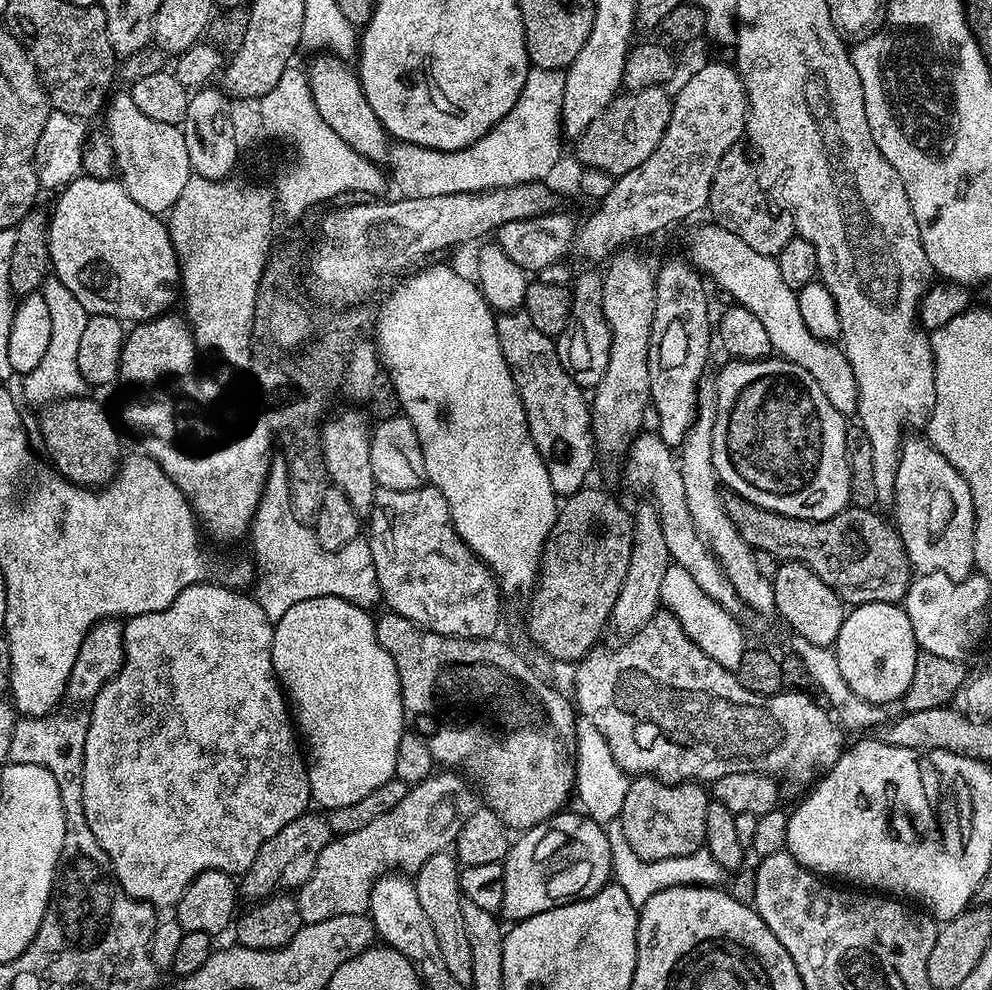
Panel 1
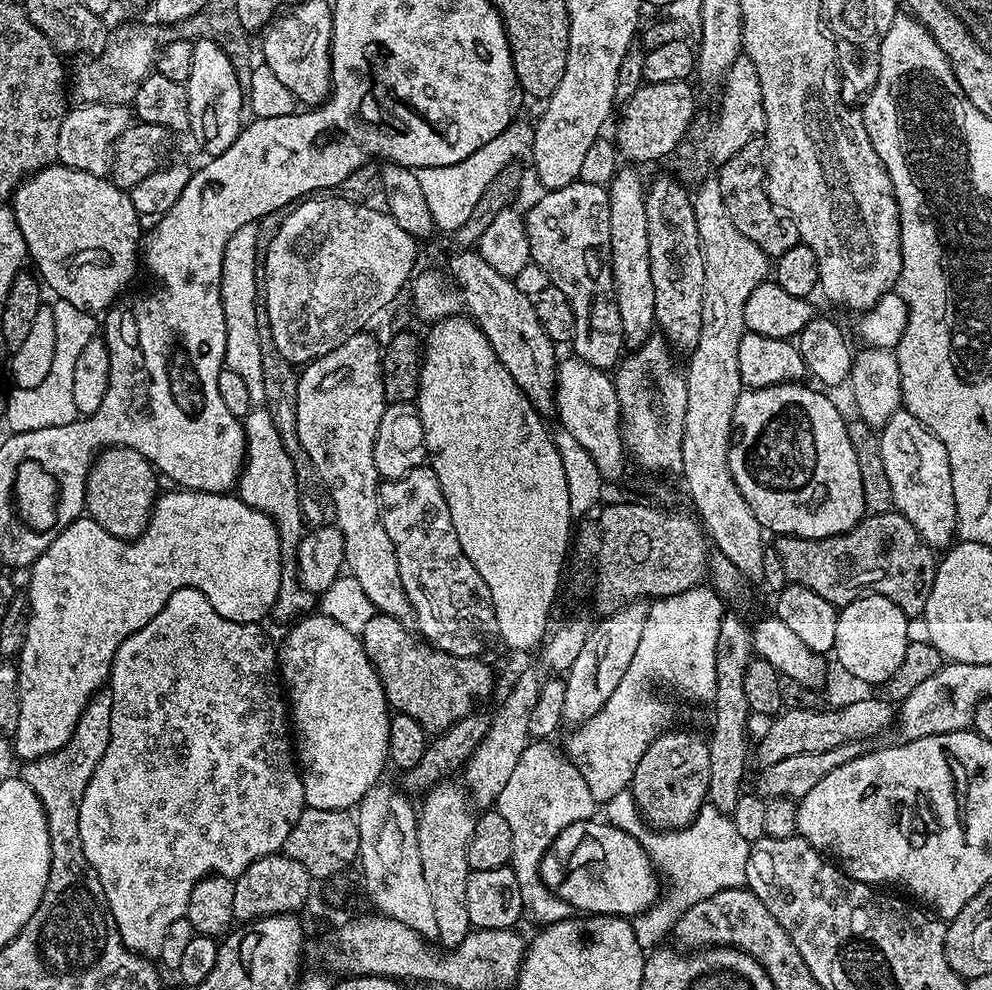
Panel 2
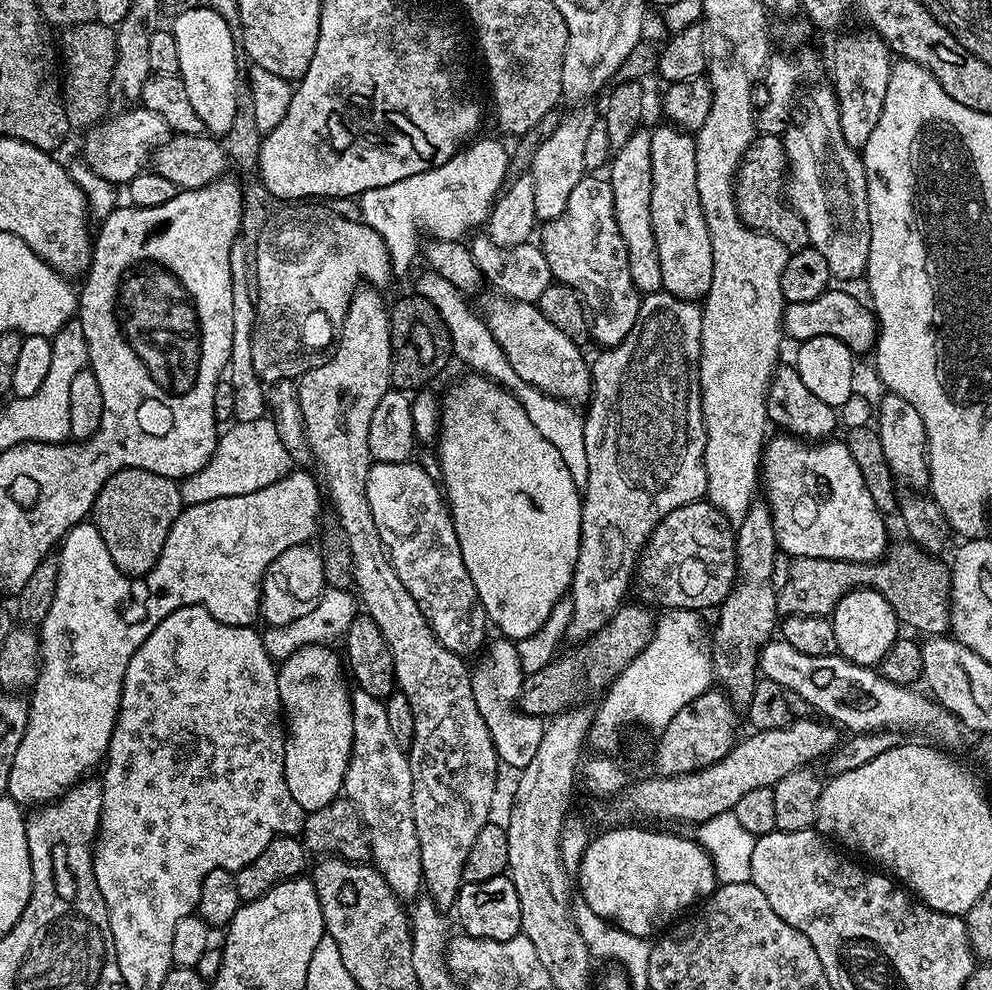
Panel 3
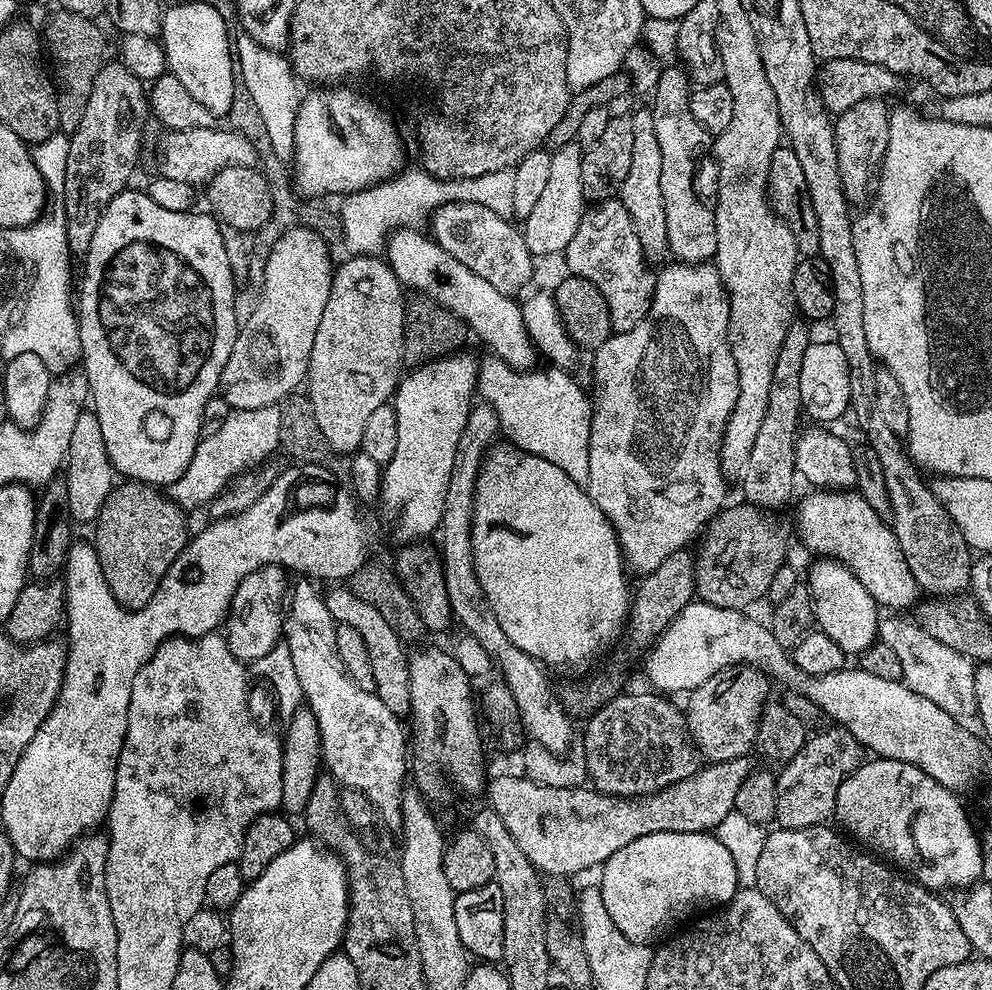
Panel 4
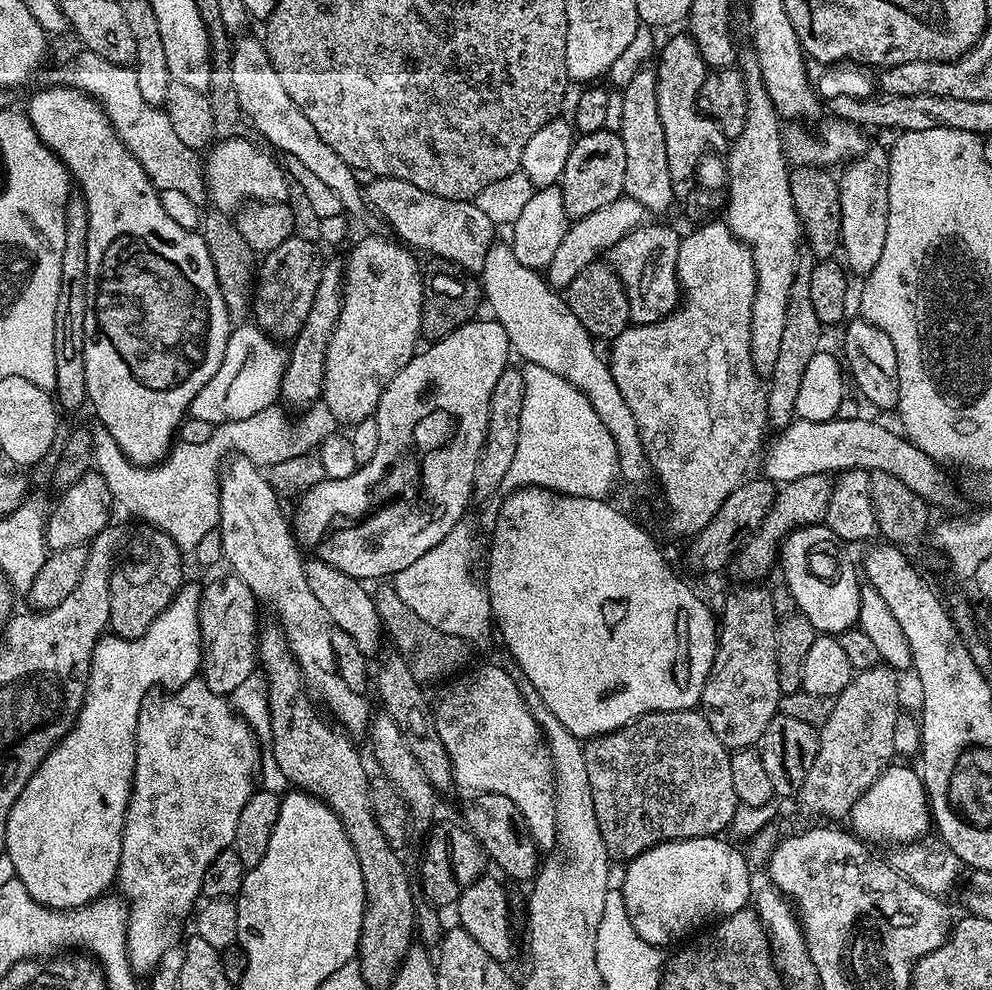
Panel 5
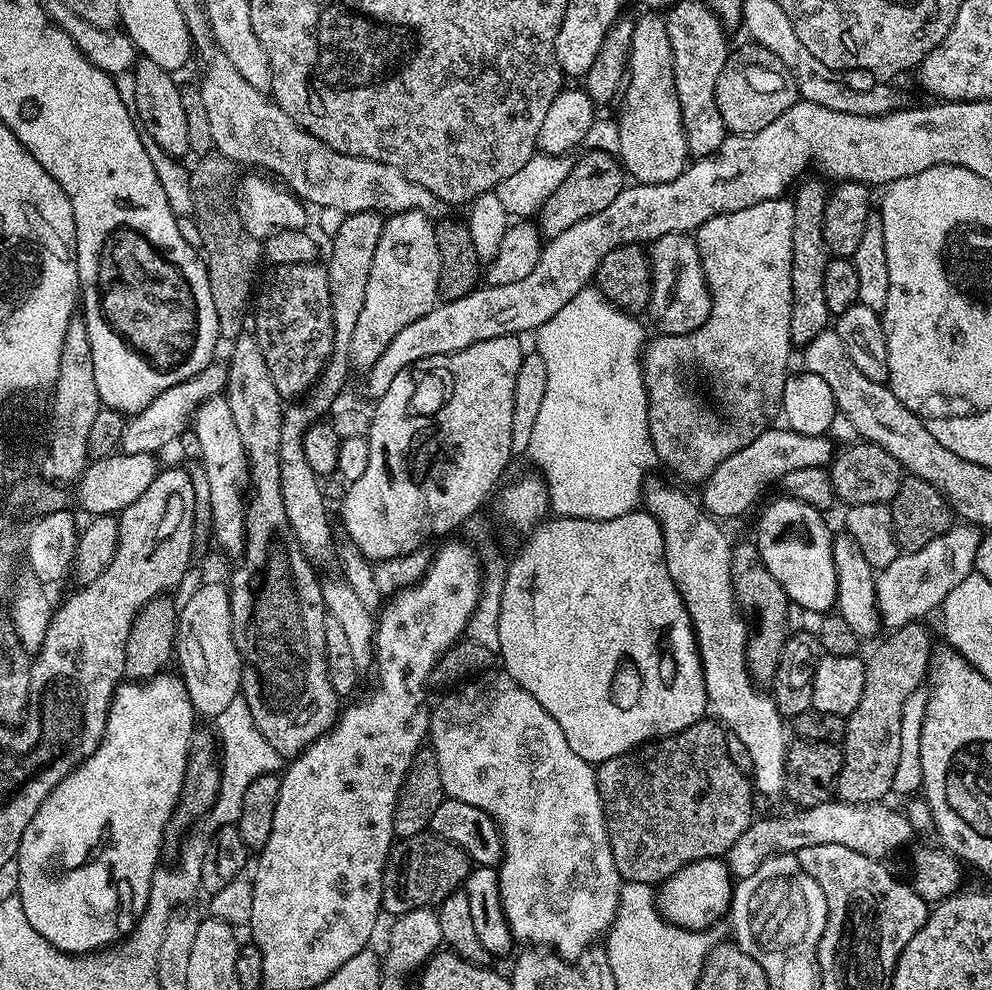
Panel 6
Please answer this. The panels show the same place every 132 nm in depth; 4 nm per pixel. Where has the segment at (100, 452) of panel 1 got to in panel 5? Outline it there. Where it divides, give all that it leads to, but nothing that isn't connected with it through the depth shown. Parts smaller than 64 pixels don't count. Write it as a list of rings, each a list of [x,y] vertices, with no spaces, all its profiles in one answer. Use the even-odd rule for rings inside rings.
[[[159,530],[146,531],[150,532],[142,533],[133,542],[128,557],[126,552],[112,569],[108,626],[115,635],[124,640],[142,638],[142,634],[150,630],[154,620],[166,610],[166,606],[170,606],[170,602],[185,583],[185,553],[167,533]]]

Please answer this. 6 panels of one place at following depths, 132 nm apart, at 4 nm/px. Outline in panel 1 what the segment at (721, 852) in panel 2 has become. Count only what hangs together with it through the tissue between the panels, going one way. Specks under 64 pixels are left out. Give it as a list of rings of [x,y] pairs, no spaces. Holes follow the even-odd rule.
[[[612,820],[604,828],[606,838],[610,842],[610,854],[612,855],[612,875],[615,883],[626,890],[630,902],[637,906],[644,904],[646,898],[658,894],[658,890],[666,890],[670,886],[686,886],[687,884],[703,884],[705,886],[720,886],[725,882],[726,869],[714,862],[714,854],[710,854],[707,847],[700,848],[694,854],[686,854],[682,858],[662,858],[661,860],[643,860],[634,854],[625,831],[622,830],[622,822]]]

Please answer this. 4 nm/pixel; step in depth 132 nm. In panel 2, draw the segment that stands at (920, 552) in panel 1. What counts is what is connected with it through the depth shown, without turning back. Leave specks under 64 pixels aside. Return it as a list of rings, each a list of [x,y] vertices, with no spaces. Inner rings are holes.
[[[907,410],[895,412],[879,429],[882,463],[894,490],[894,508],[918,530],[926,544],[944,550],[957,539],[954,482],[950,478],[950,458],[946,446],[921,420]]]

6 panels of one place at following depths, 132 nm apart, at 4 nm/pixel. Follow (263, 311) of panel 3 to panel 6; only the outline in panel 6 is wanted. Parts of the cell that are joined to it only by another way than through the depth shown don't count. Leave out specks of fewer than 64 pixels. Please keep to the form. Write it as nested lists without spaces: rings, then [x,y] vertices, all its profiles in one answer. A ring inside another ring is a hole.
[[[213,362],[208,367],[201,370],[197,376],[182,382],[178,386],[170,386],[150,406],[146,406],[142,411],[135,413],[125,423],[124,433],[120,439],[119,451],[126,454],[146,454],[147,452],[159,453],[159,448],[163,444],[179,441],[180,435],[189,431],[190,421],[195,417],[197,408],[210,400],[214,396],[221,395],[225,391],[226,381],[228,379],[228,370],[223,363]]]

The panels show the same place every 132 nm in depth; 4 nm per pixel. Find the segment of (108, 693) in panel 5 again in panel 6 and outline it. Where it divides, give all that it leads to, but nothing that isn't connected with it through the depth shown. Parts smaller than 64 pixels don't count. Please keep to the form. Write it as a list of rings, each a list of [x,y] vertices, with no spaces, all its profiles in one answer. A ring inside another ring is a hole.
[[[165,670],[151,680],[139,682],[121,682],[112,695],[110,710],[106,718],[106,730],[100,745],[94,752],[87,756],[38,806],[38,814],[30,818],[30,826],[26,826],[26,834],[22,834],[22,842],[16,851],[18,864],[18,884],[15,895],[20,897],[22,910],[26,910],[26,919],[46,942],[53,944],[59,952],[69,954],[91,954],[97,950],[107,949],[117,942],[125,939],[128,933],[140,921],[146,902],[150,898],[150,882],[156,873],[160,860],[160,846],[164,842],[164,830],[168,826],[168,818],[177,809],[180,791],[184,788],[184,774],[188,769],[188,750],[192,747],[194,729],[197,727],[198,713],[190,702],[190,694],[186,690],[183,680],[179,675]]]

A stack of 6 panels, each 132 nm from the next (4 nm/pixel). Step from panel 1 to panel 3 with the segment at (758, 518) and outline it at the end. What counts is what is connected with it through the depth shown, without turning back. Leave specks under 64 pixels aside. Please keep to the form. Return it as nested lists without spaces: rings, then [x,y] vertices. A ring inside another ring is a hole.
[[[913,542],[906,544],[893,543],[886,555],[871,563],[846,562],[834,558],[802,558],[795,557],[790,566],[790,576],[786,586],[776,594],[776,611],[781,617],[786,616],[826,616],[831,617],[833,610],[842,602],[846,594],[850,594],[859,588],[873,588],[896,612],[897,621],[908,628],[917,628],[925,632],[925,637],[942,636],[949,631],[948,606],[952,599],[952,573],[949,565],[944,564],[937,555],[924,551]]]

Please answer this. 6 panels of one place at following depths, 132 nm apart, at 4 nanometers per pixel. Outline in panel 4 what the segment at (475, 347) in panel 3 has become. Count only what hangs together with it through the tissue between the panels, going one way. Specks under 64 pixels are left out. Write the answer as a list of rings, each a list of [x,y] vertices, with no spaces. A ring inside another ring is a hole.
[[[488,354],[485,355],[485,360],[481,359],[478,364],[476,374],[476,391],[479,399],[483,403],[489,404],[490,407],[498,414],[500,426],[503,435],[506,437],[507,443],[513,444],[516,448],[521,448],[524,452],[534,454],[538,458],[546,458],[546,462],[554,462],[554,466],[558,466],[558,470],[563,470],[565,474],[570,474],[570,478],[574,478],[574,482],[587,485],[588,483],[588,451],[590,450],[590,426],[592,425],[592,410],[594,407],[593,401],[586,393],[580,389],[580,384],[576,380],[571,380],[569,373],[564,370],[548,370],[552,372],[540,372],[541,370],[521,370],[512,368],[506,362],[502,362],[498,357]]]

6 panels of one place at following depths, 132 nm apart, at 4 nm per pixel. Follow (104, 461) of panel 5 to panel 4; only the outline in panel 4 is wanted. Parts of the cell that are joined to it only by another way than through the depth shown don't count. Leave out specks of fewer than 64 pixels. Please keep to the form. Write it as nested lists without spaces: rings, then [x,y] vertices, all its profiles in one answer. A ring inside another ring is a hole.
[[[277,405],[259,407],[258,410],[231,409],[217,433],[201,437],[185,474],[169,485],[169,496],[185,510],[199,504],[209,505],[234,478],[267,461],[267,457],[279,449],[280,436],[281,414]]]

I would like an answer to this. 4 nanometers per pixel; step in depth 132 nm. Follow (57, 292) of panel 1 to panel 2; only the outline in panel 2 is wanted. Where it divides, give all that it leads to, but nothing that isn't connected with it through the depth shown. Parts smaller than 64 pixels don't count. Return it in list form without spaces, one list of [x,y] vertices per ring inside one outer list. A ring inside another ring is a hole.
[[[56,298],[51,301],[54,316],[55,349],[51,369],[47,372],[40,386],[29,389],[13,387],[8,401],[4,404],[4,420],[8,423],[7,431],[29,432],[30,430],[46,430],[50,426],[66,426],[74,424],[78,413],[74,406],[74,365],[80,357],[86,342],[97,339],[98,320],[86,310],[78,310],[78,306],[70,306],[70,302]]]

